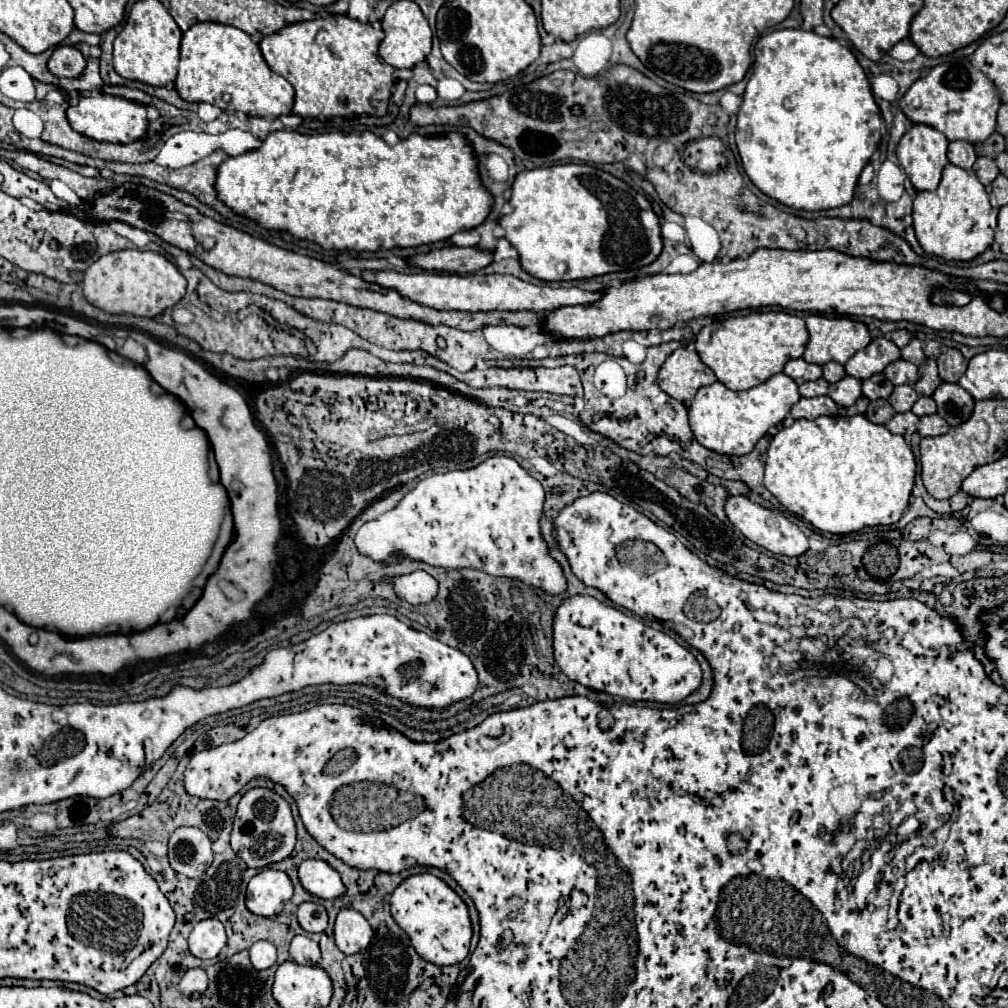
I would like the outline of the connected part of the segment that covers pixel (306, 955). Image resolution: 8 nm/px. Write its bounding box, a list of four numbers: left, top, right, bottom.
[290,936,320,966]

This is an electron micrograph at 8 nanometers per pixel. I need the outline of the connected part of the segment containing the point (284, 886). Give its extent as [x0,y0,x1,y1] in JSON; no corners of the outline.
[246,868,292,916]

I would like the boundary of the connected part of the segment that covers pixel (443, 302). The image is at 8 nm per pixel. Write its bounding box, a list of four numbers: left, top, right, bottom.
[362,272,602,312]

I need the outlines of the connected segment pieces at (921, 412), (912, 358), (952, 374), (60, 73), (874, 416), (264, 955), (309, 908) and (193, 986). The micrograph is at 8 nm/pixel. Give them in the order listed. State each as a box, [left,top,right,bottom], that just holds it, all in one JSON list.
[[912,396,936,416],[902,338,926,366],[937,348,966,382],[48,44,86,78],[866,400,896,424],[250,940,276,970],[296,902,328,934],[180,968,208,998]]

